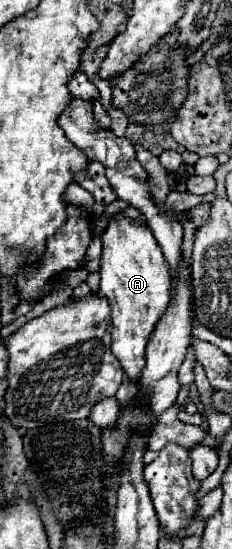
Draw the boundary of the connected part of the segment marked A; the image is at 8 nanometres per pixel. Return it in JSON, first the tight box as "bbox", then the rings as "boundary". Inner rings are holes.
{"bbox":[99,215,171,383],"boundary":[[[117,215],[109,221],[101,241],[103,255],[99,269],[99,295],[103,295],[111,307],[111,349],[121,363],[123,373],[131,383],[135,383],[145,365],[145,345],[171,301],[171,277],[167,273],[159,243],[149,227]]]}

